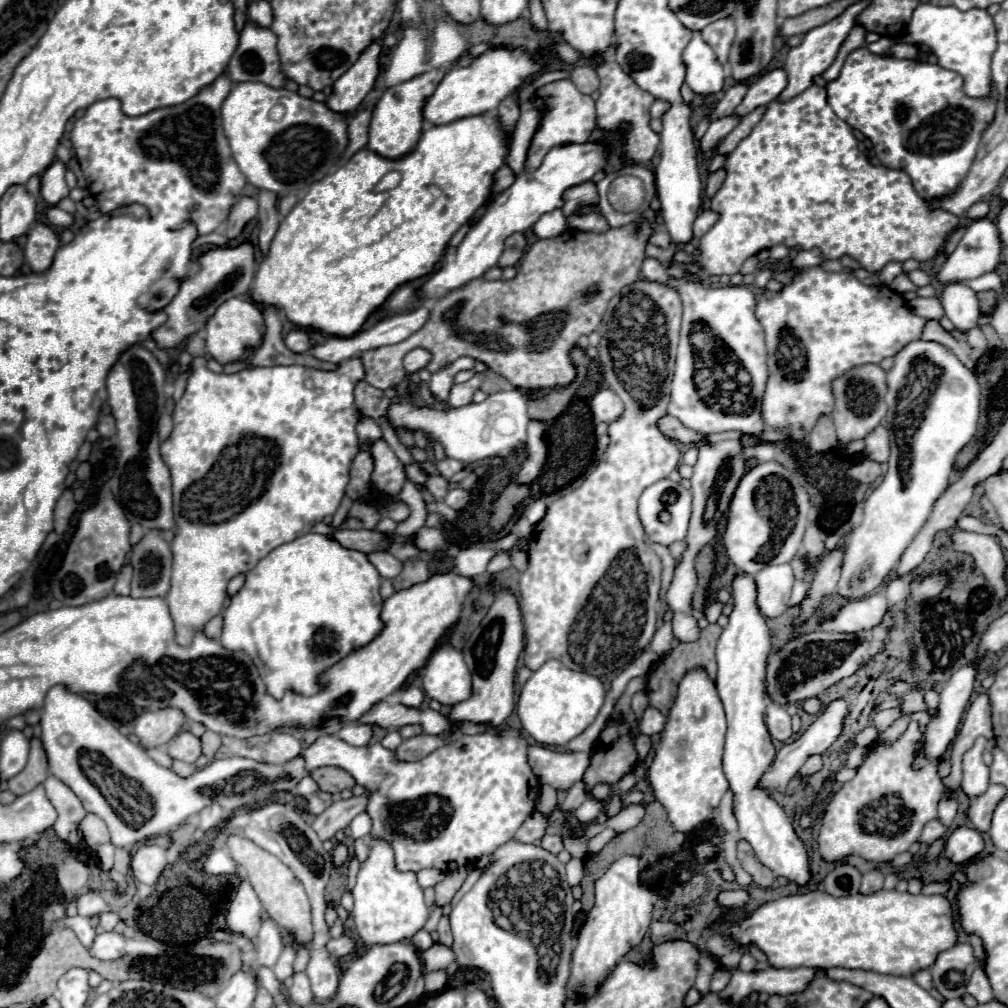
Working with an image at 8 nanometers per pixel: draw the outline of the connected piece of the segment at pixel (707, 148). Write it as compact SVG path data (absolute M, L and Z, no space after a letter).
M728 114L728 116L724 116L724 118L714 120L714 122L710 124L710 128L706 130L706 134L702 136L702 140L700 140L702 152L704 152L706 156L710 156L710 154L714 152L716 144L718 144L720 140L724 140L724 138L728 136L728 132L732 132L732 128L736 128L736 124L740 124L740 120L742 120L742 118L736 116L736 114Z

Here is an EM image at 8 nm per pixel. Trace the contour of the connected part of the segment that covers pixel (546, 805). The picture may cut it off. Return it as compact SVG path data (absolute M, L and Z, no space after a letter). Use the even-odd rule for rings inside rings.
M544 784L542 786L542 790L540 790L540 802L538 802L538 810L540 812L544 812L544 814L550 814L554 808L556 808L556 790L552 788L552 786L548 786L548 784Z

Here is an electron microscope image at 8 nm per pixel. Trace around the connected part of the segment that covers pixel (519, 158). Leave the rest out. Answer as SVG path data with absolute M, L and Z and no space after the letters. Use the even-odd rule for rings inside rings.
M548 71L532 82L525 83L519 90L520 118L516 124L510 144L510 152L506 160L515 176L524 171L527 150L540 119L539 112L530 101L532 92L543 84L546 85L570 77L571 74L568 71Z

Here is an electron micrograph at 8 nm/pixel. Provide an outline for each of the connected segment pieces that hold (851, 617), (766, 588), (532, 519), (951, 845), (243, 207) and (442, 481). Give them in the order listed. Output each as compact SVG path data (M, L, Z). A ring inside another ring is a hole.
M872 594L860 600L848 600L838 614L822 616L820 630L826 632L858 632L876 626L888 610L888 600L880 594Z
M772 564L762 568L756 576L756 592L758 592L758 606L760 612L768 618L780 616L790 602L794 574L790 564Z
M530 504L526 510L526 518L530 524L540 522L544 518L544 514L546 514L546 504Z
M960 826L960 828L952 830L950 836L946 838L944 854L954 864L964 864L964 862L974 860L982 850L984 850L984 840L982 840L980 832L976 832L974 828L968 828L968 826Z
M240 198L228 218L228 226L226 226L226 236L230 240L238 238L244 230L244 226L254 220L258 216L258 202L254 198Z
M432 476L426 482L428 492L434 496L434 500L444 500L444 496L448 494L448 480L442 476Z

